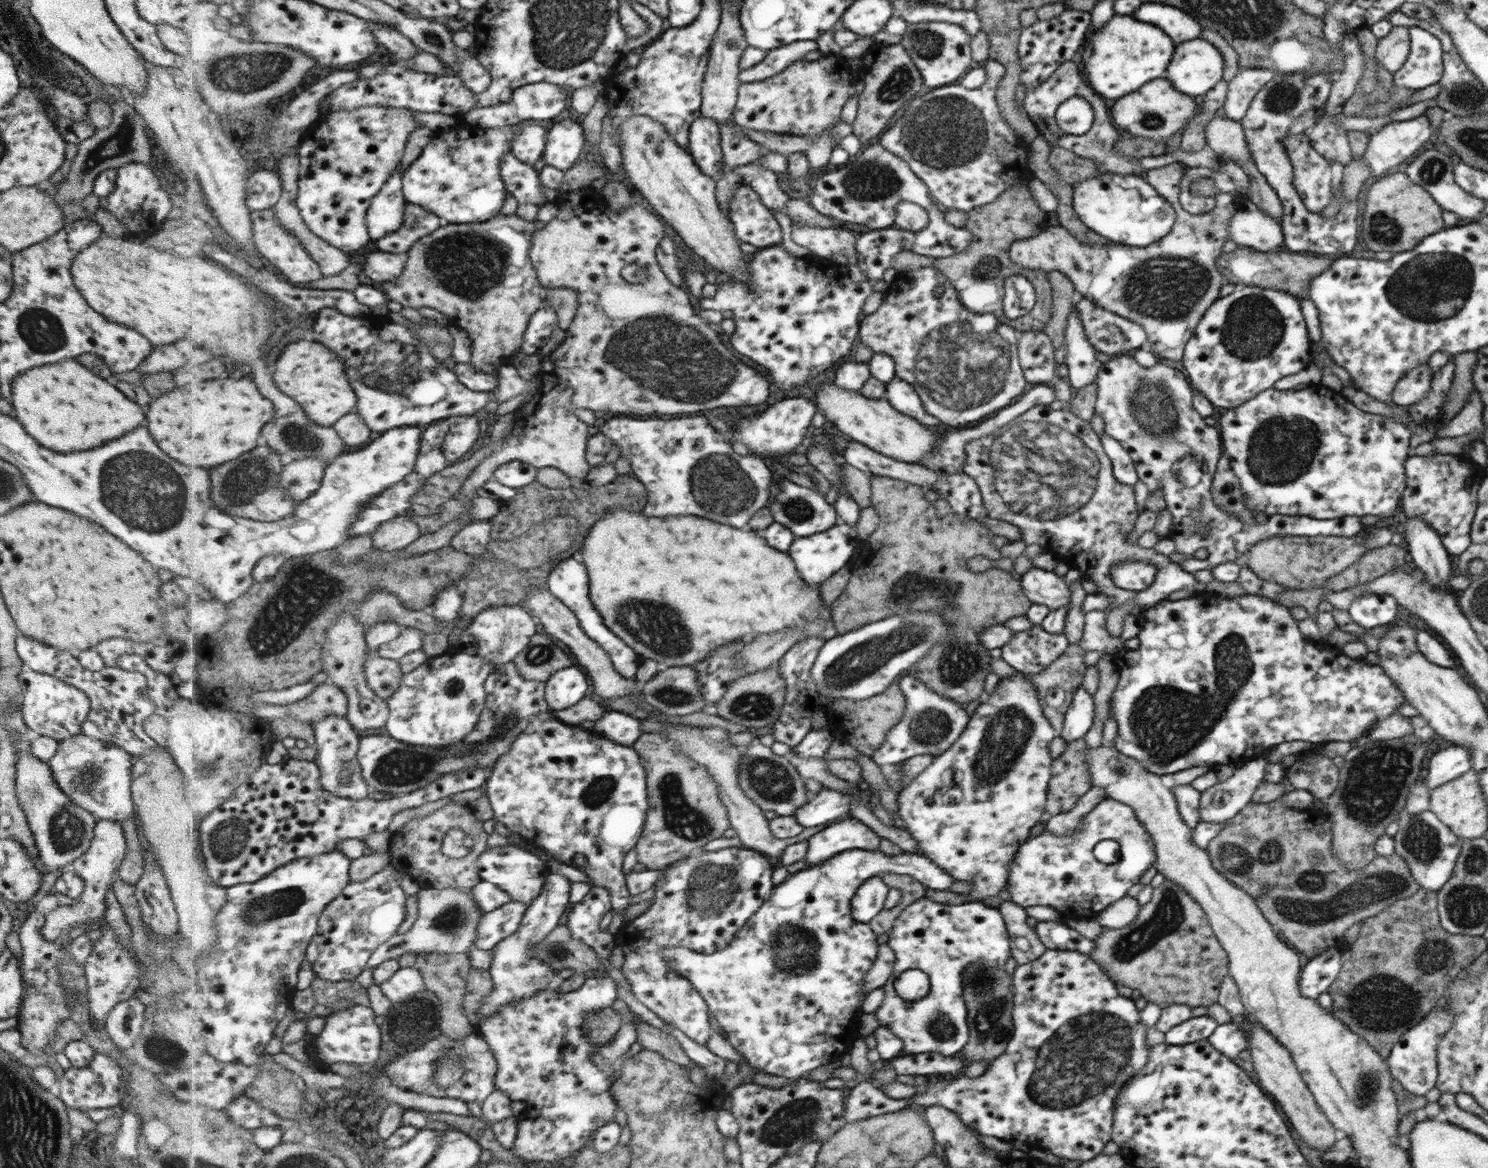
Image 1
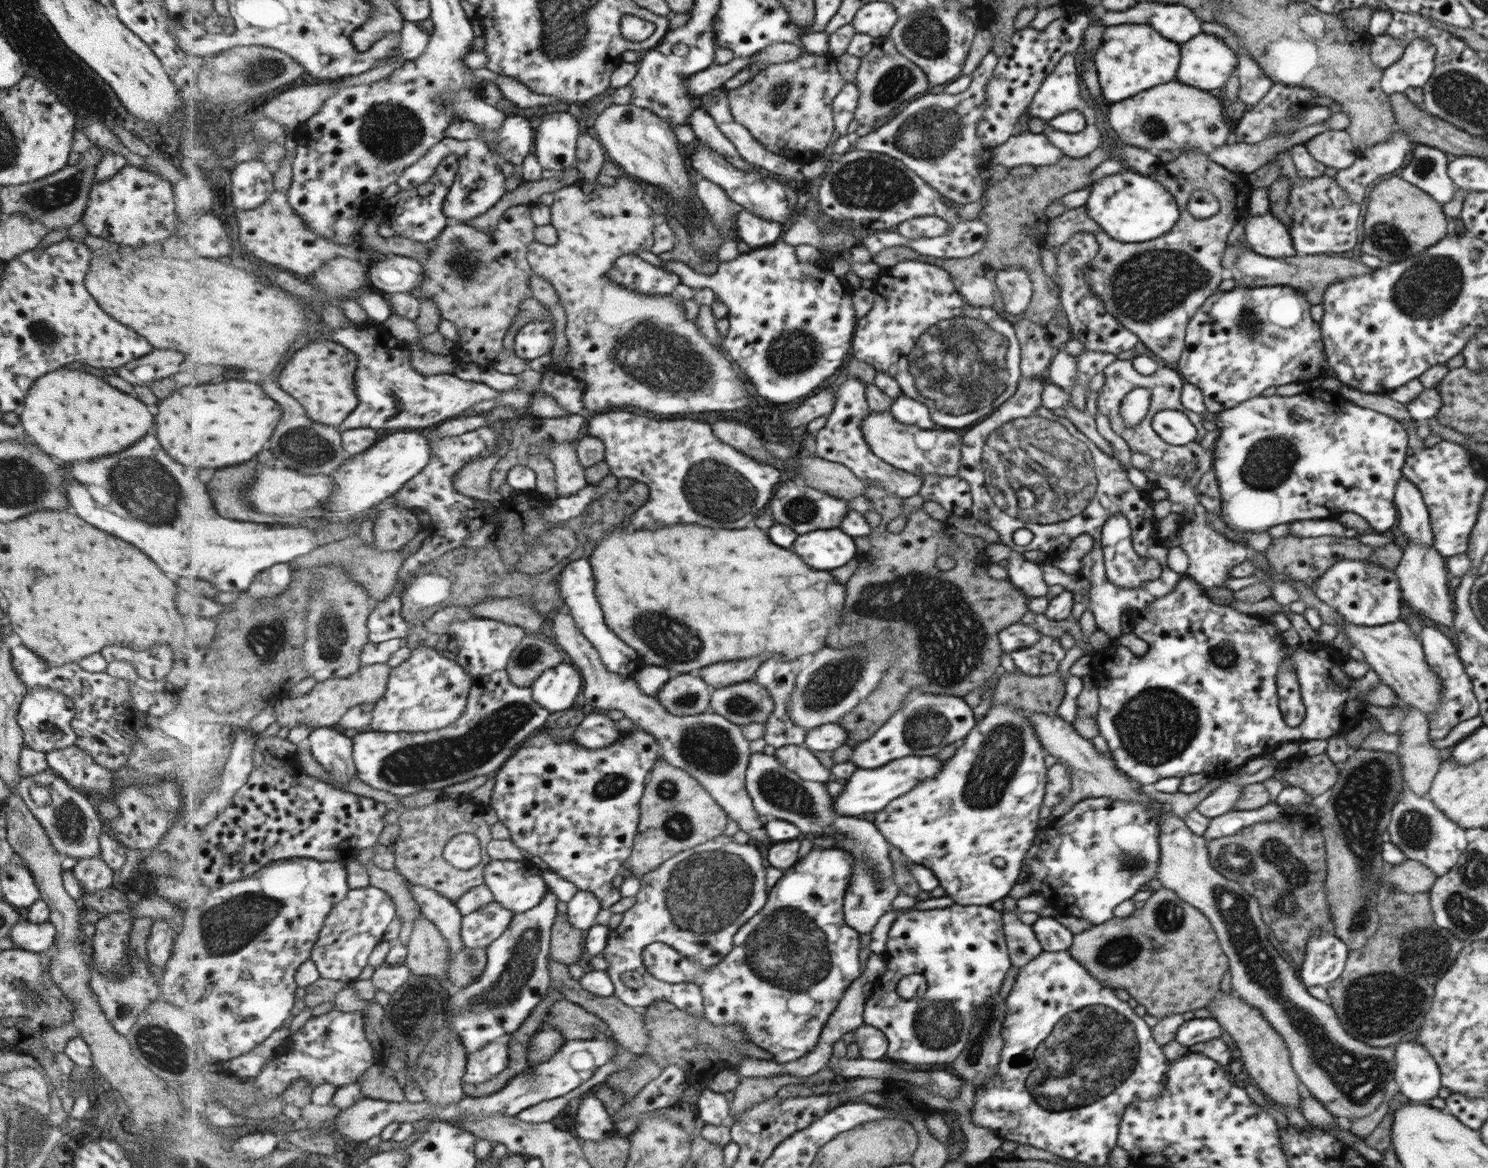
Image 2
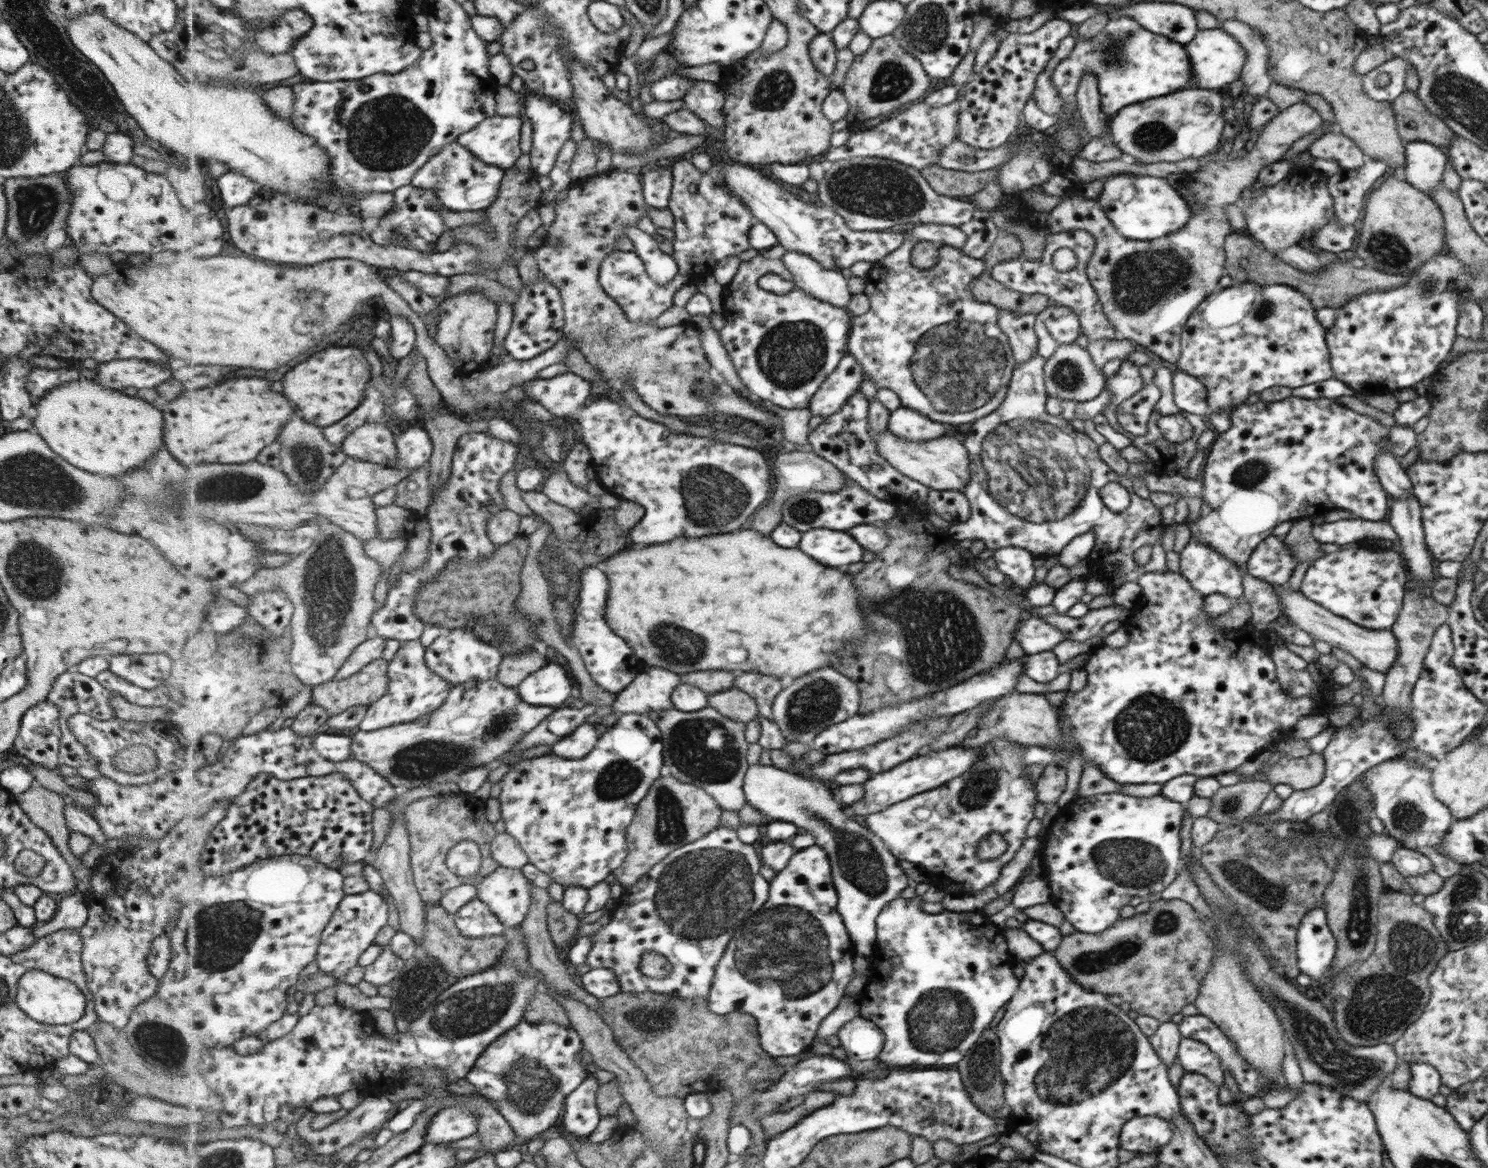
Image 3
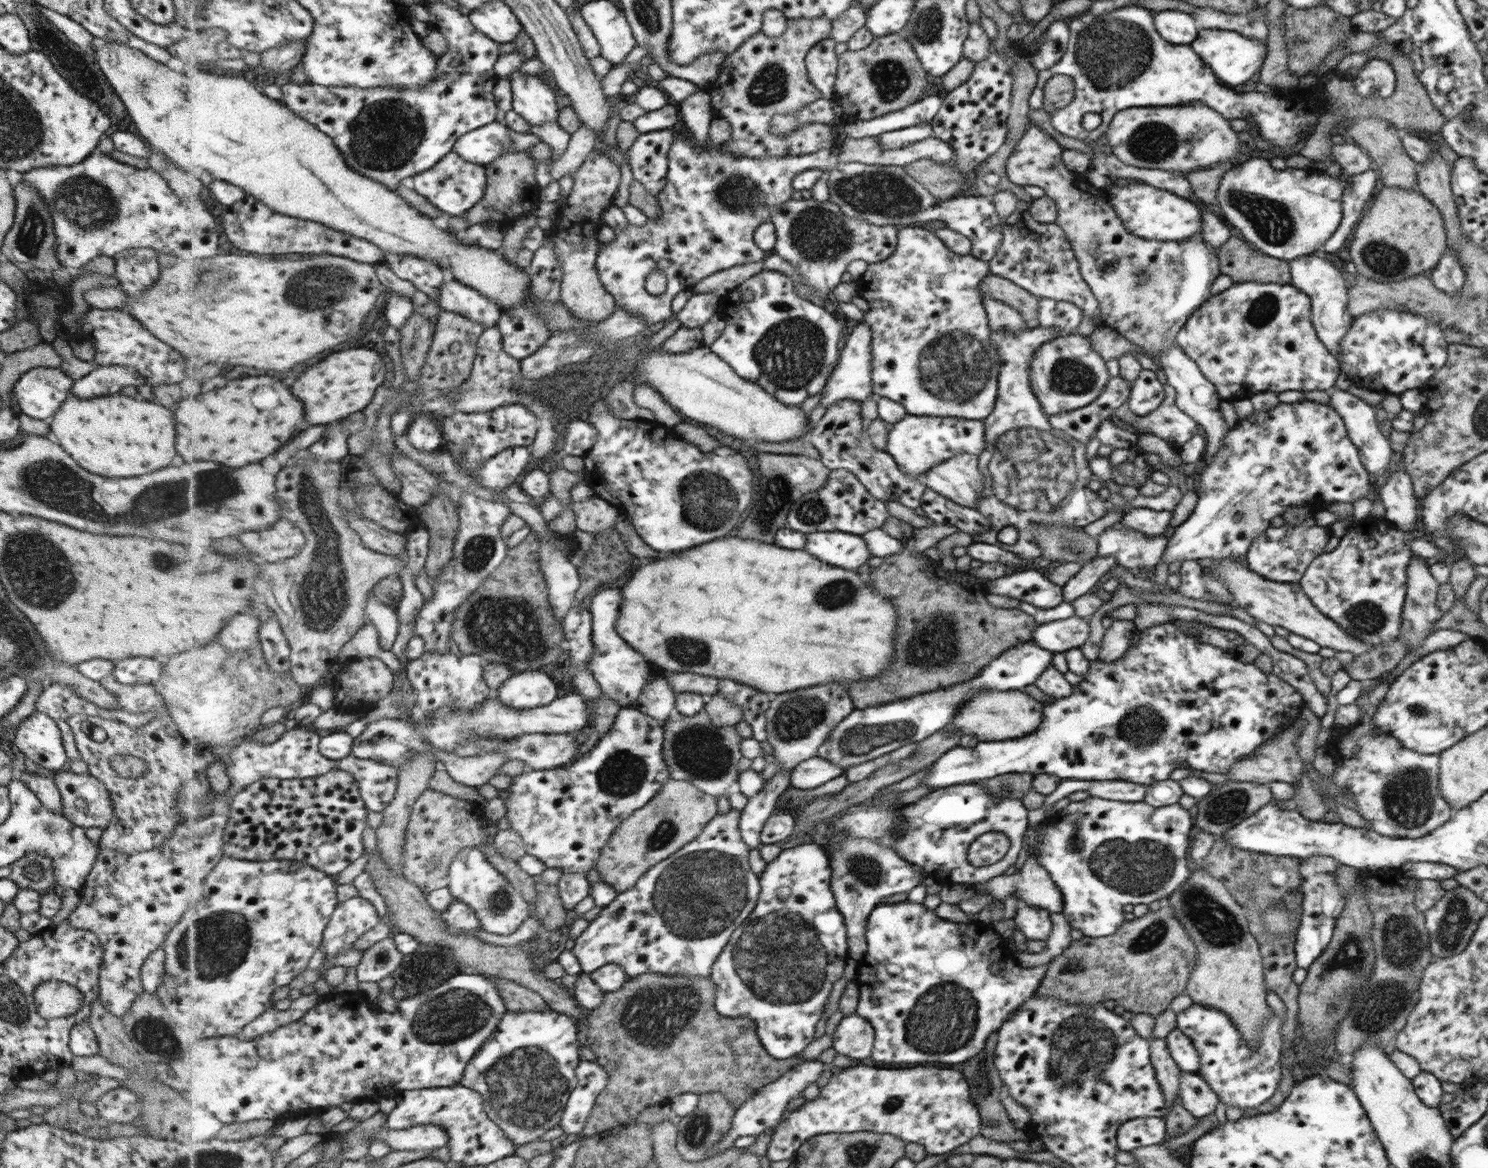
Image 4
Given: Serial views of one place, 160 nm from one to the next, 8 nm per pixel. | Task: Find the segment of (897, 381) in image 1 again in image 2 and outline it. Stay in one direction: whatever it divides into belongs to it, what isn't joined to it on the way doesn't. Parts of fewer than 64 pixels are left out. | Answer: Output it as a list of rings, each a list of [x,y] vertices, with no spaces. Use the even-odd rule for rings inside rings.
[[[902,392],[892,399],[889,411],[895,420],[905,425],[917,426],[925,430],[930,430],[931,426],[935,426],[929,419],[928,408]]]

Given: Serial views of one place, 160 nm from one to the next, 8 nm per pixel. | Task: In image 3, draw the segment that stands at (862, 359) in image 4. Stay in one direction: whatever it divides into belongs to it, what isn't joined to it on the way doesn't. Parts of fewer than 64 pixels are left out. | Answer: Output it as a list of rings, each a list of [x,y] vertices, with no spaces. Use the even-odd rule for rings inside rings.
[[[851,354],[842,358],[837,369],[826,378],[822,388],[811,399],[809,408],[812,416],[826,418],[838,413],[858,392],[862,380],[862,366]]]

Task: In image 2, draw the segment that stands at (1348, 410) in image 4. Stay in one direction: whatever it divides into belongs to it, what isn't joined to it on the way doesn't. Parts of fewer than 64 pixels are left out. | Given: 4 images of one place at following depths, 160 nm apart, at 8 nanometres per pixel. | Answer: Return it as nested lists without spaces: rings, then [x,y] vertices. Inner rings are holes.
[[[1405,477],[1398,478],[1394,503],[1398,507],[1399,515],[1397,528],[1405,540],[1432,547],[1432,534],[1426,506],[1417,487]]]

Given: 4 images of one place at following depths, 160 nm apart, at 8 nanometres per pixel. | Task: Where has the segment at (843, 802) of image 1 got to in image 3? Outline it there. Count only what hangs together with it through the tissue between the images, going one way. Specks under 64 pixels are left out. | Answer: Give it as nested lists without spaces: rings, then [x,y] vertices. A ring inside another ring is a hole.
[[[949,747],[943,752],[929,751],[927,754],[897,764],[889,770],[884,770],[877,774],[867,774],[865,782],[857,788],[854,803],[848,807],[853,810],[853,814],[868,815],[886,809],[889,805],[913,797],[915,794],[923,793],[946,784],[952,778],[957,778],[960,774],[967,772],[971,765],[977,761],[981,755],[979,748],[957,748]]]

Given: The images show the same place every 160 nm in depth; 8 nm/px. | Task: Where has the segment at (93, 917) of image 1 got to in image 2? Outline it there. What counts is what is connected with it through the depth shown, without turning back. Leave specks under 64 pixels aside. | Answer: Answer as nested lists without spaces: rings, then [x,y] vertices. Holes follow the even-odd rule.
[[[99,852],[91,858],[79,858],[71,869],[78,883],[93,893],[112,884],[113,871],[100,859]],[[19,920],[9,929],[8,938],[16,948],[38,953],[54,943],[54,926],[48,920],[41,924]]]

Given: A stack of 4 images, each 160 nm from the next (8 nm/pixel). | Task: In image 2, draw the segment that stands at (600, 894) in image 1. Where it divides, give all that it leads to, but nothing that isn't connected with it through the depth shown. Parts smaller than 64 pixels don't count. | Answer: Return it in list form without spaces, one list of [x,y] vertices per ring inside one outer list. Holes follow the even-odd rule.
[[[579,891],[568,902],[568,919],[579,928],[587,932],[596,925],[596,919],[602,906],[599,898],[589,891]]]

